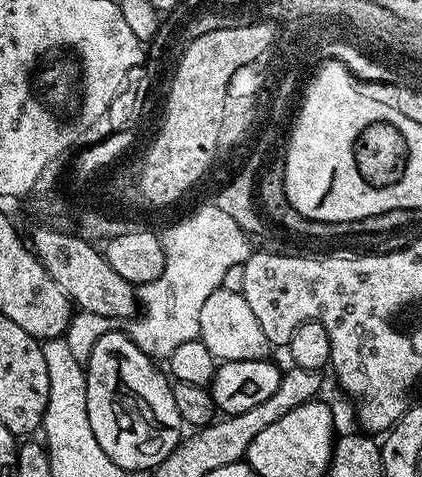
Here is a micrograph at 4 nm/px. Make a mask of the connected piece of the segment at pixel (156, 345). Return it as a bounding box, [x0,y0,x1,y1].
[124,202,252,358]

